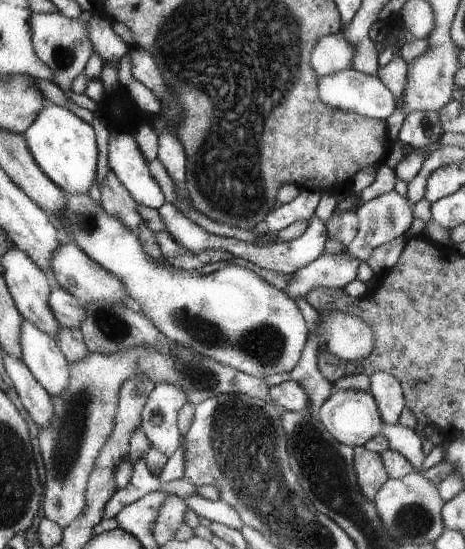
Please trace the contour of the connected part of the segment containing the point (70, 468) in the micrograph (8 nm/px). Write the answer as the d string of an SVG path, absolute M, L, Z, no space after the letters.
M130 346L114 350L112 354L91 353L69 364L68 386L60 396L52 396L52 418L46 428L39 428L38 444L45 468L42 481L43 494L40 509L44 516L66 528L86 506L86 480L94 468L100 449L114 426L120 382L142 372L152 384L174 384L184 390L186 400L193 405L222 393L232 393L258 398L272 404L268 384L264 380L234 370L204 355L198 356L187 346L170 346L168 352L156 352L150 346Z

